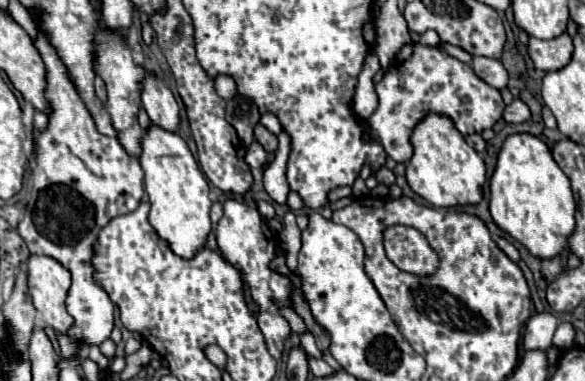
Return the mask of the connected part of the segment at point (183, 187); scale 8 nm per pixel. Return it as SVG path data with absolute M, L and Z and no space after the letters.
M151 125L143 135L143 153L139 155L139 163L145 173L145 191L151 203L149 223L157 235L167 241L175 255L193 259L197 251L207 247L207 237L211 233L211 199L203 171L193 159L187 143L177 133L163 131L155 125Z

